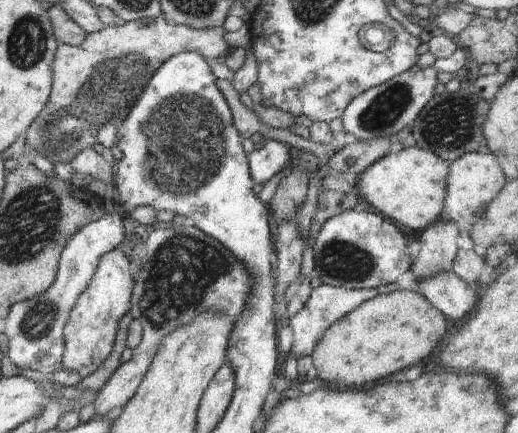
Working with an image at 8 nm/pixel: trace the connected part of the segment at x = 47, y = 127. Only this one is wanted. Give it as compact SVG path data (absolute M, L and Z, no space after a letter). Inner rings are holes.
M163 17L159 18L146 18L141 20L127 21L123 24L113 25L111 27L105 27L103 30L86 34L85 40L76 47L71 45L58 45L57 52L54 54L54 59L51 63L52 68L52 89L45 103L44 109L37 115L37 118L29 125L29 128L23 134L26 140L26 148L31 147L33 150L39 151L46 155L49 160L54 164L55 162L71 162L82 150L91 149L95 143L103 144L104 147L111 147L116 144L117 129L122 125L122 122L127 118L130 108L134 102L143 94L149 79L157 72L157 69L172 56L179 53L186 53L191 51L192 53L200 54L205 60L212 60L215 62L219 56L227 56L231 47L223 34L228 30L224 27L213 27L212 29L192 29L187 25L170 25Z

